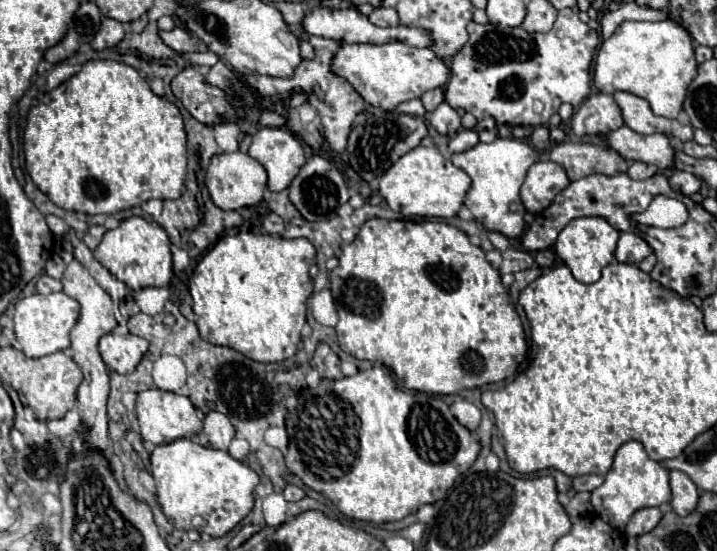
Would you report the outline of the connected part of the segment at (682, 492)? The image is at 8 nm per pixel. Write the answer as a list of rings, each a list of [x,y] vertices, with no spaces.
[[[680,470],[670,472],[670,490],[672,490],[670,506],[678,516],[690,514],[690,510],[694,510],[694,506],[698,504],[700,492],[684,472]]]

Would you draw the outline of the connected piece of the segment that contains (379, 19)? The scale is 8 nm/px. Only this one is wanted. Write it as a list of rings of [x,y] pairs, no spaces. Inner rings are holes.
[[[376,8],[370,14],[370,22],[374,22],[376,26],[398,26],[398,12],[394,8]]]

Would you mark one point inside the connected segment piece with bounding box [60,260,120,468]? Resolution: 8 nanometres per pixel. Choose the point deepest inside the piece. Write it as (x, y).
(97, 318)

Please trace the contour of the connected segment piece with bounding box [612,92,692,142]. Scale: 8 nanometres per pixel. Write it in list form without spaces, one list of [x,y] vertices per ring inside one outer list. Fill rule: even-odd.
[[[614,92],[612,96],[614,96],[614,100],[622,112],[624,124],[628,128],[632,128],[634,132],[638,132],[638,134],[664,132],[664,134],[678,138],[680,142],[692,140],[692,128],[690,126],[684,126],[672,118],[656,116],[644,98],[634,96],[630,92]]]

